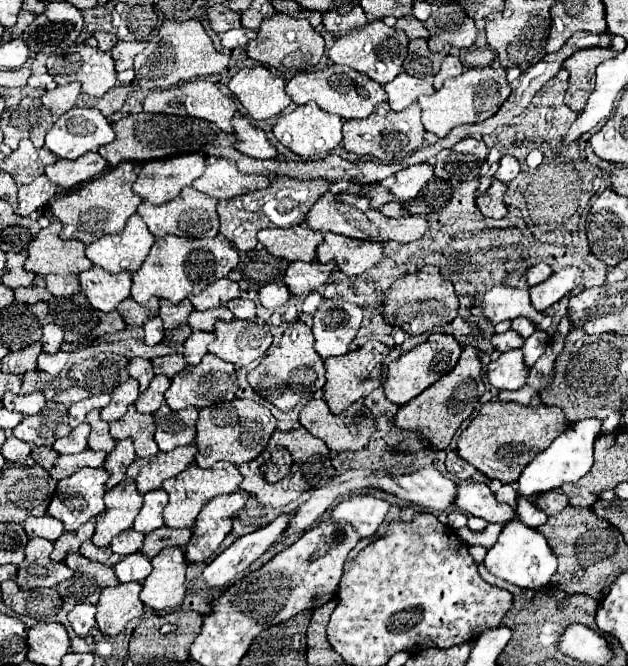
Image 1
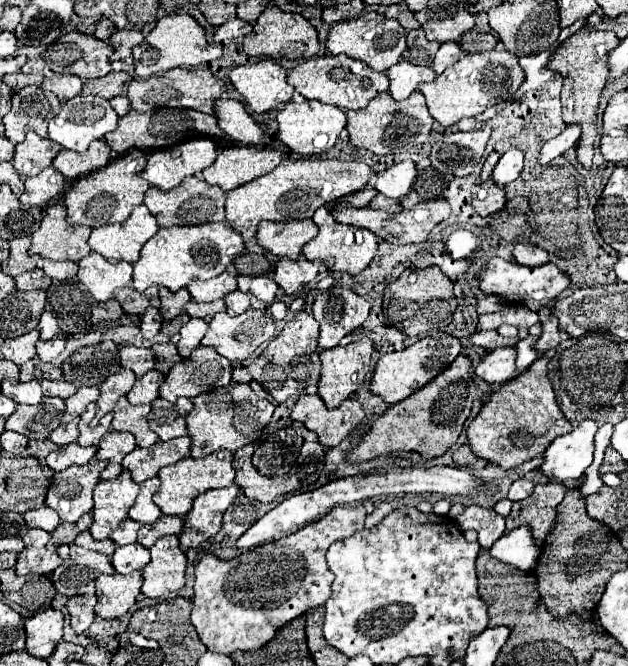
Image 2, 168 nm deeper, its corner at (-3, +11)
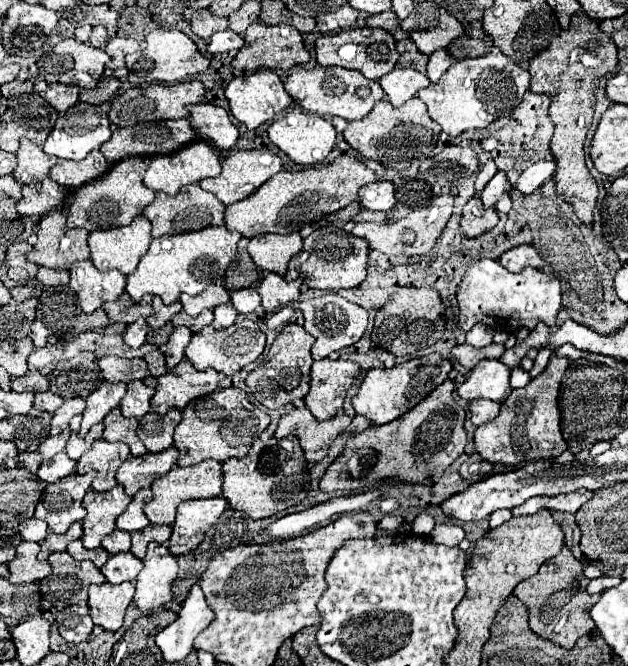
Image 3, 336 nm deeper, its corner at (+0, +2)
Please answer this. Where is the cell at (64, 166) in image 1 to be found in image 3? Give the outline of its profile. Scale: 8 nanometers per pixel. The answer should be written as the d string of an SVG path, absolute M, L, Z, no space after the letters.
M92 150L84 160L58 160L58 164L50 170L50 178L62 186L78 188L90 180L100 178L108 170L108 160L102 156L100 150Z

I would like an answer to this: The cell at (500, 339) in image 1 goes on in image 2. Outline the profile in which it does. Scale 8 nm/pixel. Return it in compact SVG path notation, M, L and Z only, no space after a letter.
M477 331L475 335L469 337L469 341L477 347L483 347L487 351L493 351L497 347L515 347L515 343L519 341L517 337L515 339L507 339L507 337L501 337L497 331Z

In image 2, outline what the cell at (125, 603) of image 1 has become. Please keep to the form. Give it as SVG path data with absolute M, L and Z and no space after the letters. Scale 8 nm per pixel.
M141 571L131 575L99 575L95 581L97 587L97 605L95 613L103 619L117 619L123 617L135 603L143 577Z

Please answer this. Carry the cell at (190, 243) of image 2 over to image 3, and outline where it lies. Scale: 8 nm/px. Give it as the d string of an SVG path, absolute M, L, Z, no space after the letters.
M212 226L200 232L154 238L136 272L126 278L126 292L136 302L140 302L144 294L156 294L164 300L164 304L176 302L182 292L198 294L224 276L226 268L236 258L236 244L240 238L242 236L238 232L230 232L226 226Z

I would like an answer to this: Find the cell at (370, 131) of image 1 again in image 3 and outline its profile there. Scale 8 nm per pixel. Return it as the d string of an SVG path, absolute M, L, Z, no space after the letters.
M412 98L400 108L394 108L390 102L380 100L374 104L372 112L366 118L358 122L348 122L344 130L344 140L360 156L384 164L384 168L396 168L398 162L428 158L436 146L438 134L440 126L428 116L426 106L420 102L420 98Z

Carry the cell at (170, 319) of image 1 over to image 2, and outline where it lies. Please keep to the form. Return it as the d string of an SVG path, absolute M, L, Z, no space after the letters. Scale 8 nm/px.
M165 287L159 289L159 297L161 297L161 307L159 307L159 311L161 311L161 317L163 317L163 319L173 319L173 317L177 317L179 313L183 313L185 303L191 299L191 295L189 295L187 289L181 289L181 291L175 291L175 293L173 293L173 291L165 289Z

